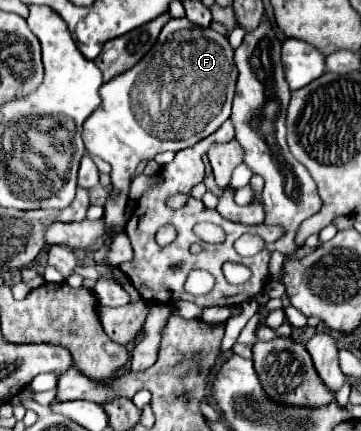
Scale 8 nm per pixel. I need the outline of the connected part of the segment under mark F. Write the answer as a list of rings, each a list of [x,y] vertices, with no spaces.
[[[170,18],[158,36],[158,42],[144,56],[144,60],[140,60],[132,70],[100,86],[102,102],[84,122],[82,140],[90,154],[106,160],[112,166],[112,186],[118,196],[108,196],[106,204],[118,208],[126,206],[130,182],[142,160],[150,160],[160,152],[178,152],[182,148],[190,148],[216,132],[228,120],[236,88],[236,66],[232,54],[234,50],[230,48],[226,36],[210,28],[200,28],[188,18]]]

